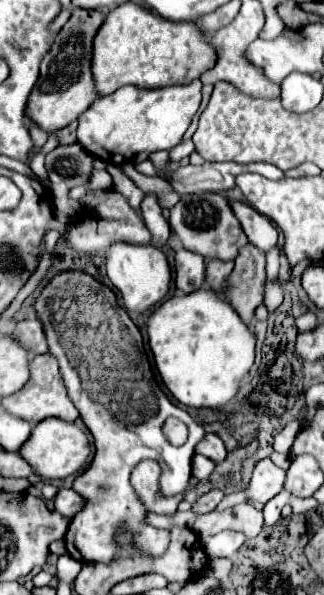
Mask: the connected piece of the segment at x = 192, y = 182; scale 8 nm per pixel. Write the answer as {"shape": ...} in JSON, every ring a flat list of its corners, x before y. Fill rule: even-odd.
{"shape":[[209,162,201,166,183,166,171,174,171,186,179,194,193,192,223,192,235,186,239,172,257,172,269,180,285,178,285,172,273,164,235,164,235,162]]}

